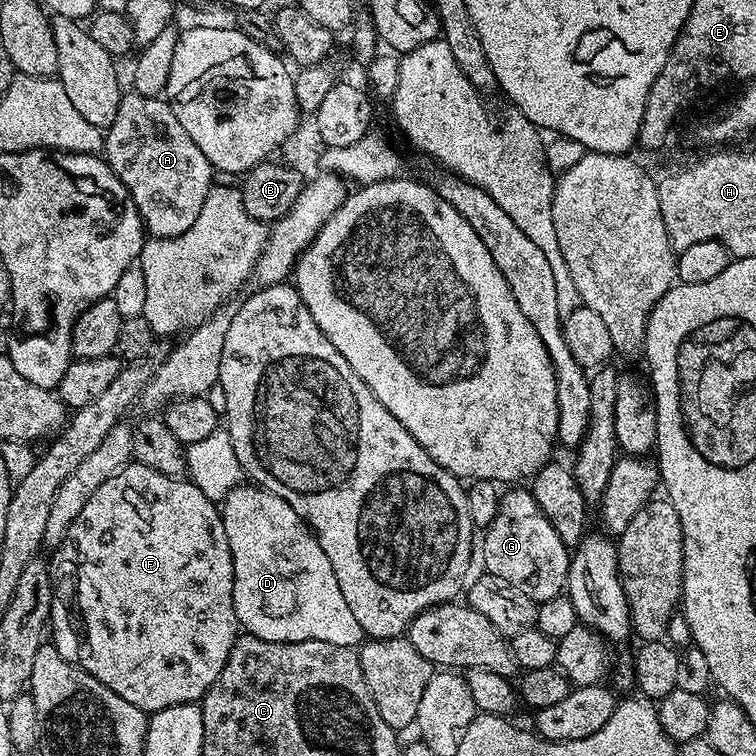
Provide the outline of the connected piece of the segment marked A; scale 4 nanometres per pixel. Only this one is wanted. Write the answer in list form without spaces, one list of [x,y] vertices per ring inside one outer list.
[[[133,90],[125,91],[118,102],[118,114],[106,129],[102,155],[114,174],[118,174],[122,186],[126,186],[134,206],[138,206],[144,231],[149,237],[158,240],[174,238],[182,234],[182,230],[190,230],[190,226],[194,226],[194,218],[198,218],[198,213],[202,211],[202,202],[206,202],[206,194],[212,189],[214,169],[206,154],[198,150],[198,142],[194,142],[194,138],[186,134],[182,122],[178,122],[167,99],[143,96]]]

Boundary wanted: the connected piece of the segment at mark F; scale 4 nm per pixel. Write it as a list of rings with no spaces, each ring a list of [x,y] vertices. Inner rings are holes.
[[[129,462],[122,471],[114,474],[114,478],[106,478],[106,482],[102,482],[102,486],[90,494],[90,502],[82,506],[82,514],[78,514],[70,526],[62,552],[68,555],[69,562],[76,567],[74,601],[80,607],[80,620],[84,623],[84,644],[88,649],[85,650],[84,657],[80,658],[80,636],[76,633],[75,626],[53,623],[50,628],[50,643],[58,650],[58,654],[67,660],[78,661],[81,668],[102,682],[102,686],[110,686],[118,698],[126,698],[130,706],[138,706],[138,710],[146,714],[166,710],[166,706],[203,701],[210,686],[214,686],[218,674],[222,674],[222,666],[226,666],[226,658],[236,644],[238,635],[234,610],[234,562],[230,554],[230,542],[226,542],[224,517],[217,501],[206,498],[206,494],[202,494],[202,490],[198,490],[198,486],[187,478],[167,476],[158,470],[150,470],[150,466]]]

